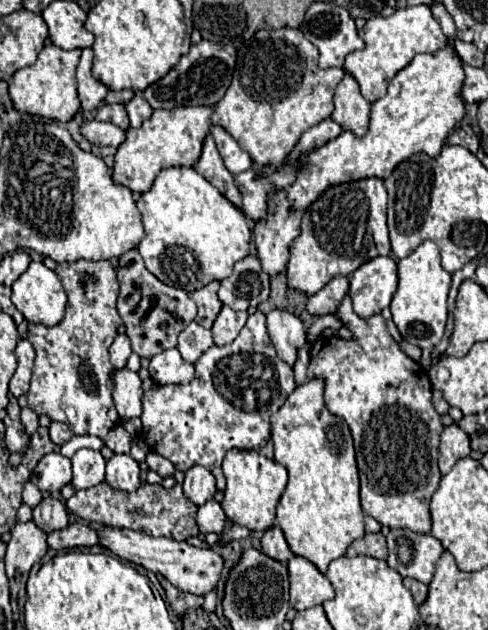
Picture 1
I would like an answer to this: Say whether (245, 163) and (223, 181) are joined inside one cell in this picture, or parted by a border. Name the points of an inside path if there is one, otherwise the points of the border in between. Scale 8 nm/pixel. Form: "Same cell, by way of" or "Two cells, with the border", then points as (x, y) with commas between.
Two cells, with the border (210, 133), (213, 135), (217, 150), (225, 163), (225, 168), (234, 175)

